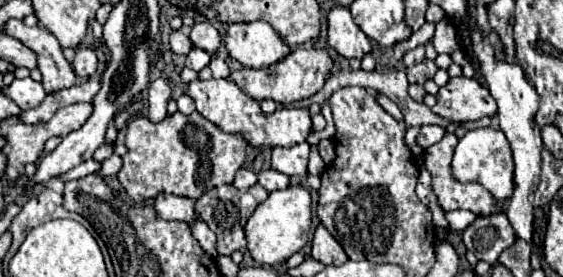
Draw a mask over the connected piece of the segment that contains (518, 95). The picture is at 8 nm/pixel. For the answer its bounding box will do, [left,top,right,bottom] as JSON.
[471,31,543,241]

